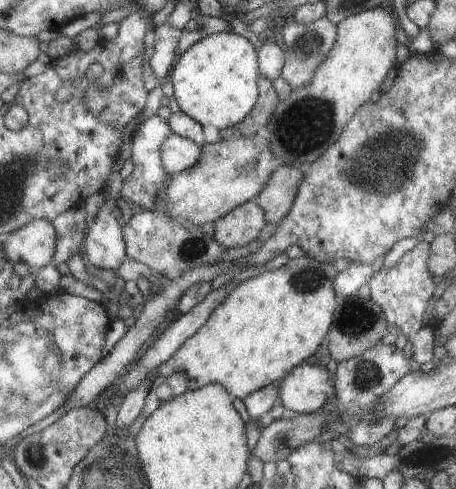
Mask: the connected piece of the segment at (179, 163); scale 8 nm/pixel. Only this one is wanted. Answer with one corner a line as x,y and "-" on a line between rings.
169,134
161,146
161,159
165,171
170,175
192,168
202,154
202,146
190,139

